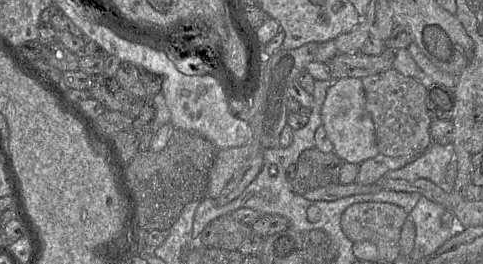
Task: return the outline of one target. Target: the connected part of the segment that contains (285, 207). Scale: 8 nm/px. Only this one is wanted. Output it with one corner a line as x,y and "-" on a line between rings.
336,79
330,80
315,80
313,98
314,103
309,116
309,121
306,126
301,129
293,131
293,141
290,146
273,147
264,149
263,151
263,167
257,177
244,189
240,196
232,200
226,205
218,206
213,198
204,197
197,207
193,220
193,239
198,241
198,237
204,228
214,219
221,215
231,214
239,208
251,208
261,214
276,214
284,216
288,219
289,228
299,228
304,225
310,226
307,210
316,201
311,201
304,198
302,195
293,191
287,175
287,168
290,164
296,164
300,154
309,148
315,147
315,132
317,128
322,125
321,108
326,98
328,88
334,83

